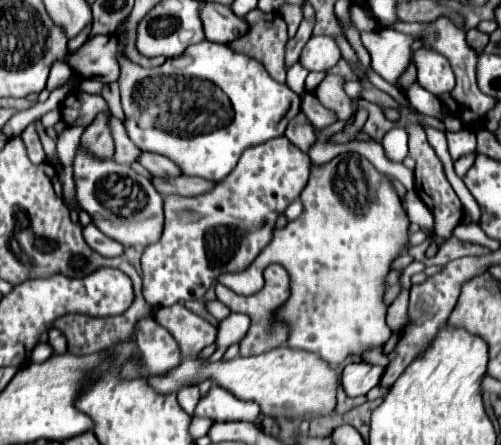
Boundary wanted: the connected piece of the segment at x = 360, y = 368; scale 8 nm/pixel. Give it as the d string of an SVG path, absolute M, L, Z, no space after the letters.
M350 363L344 367L342 373L342 387L348 397L366 395L372 387L380 383L384 367L370 365L370 363Z

